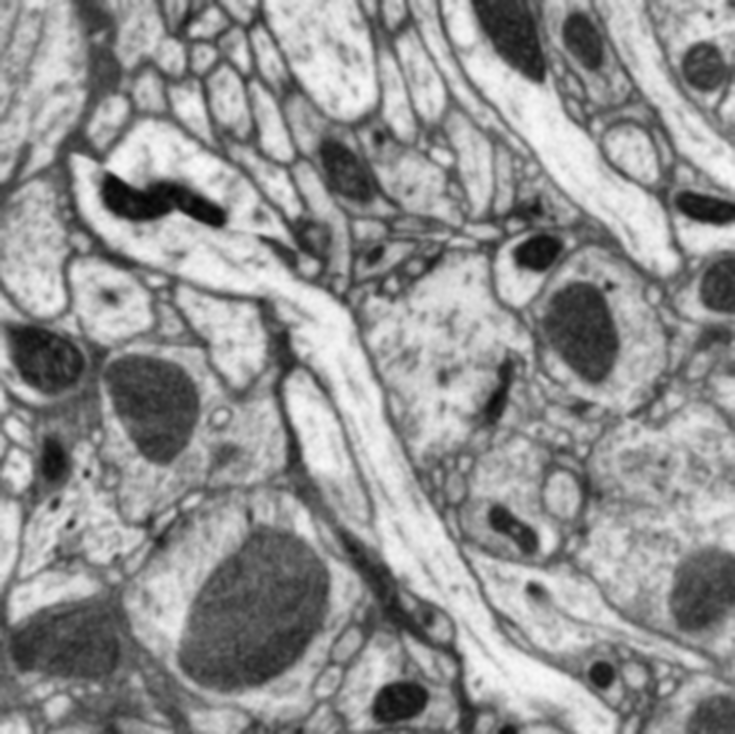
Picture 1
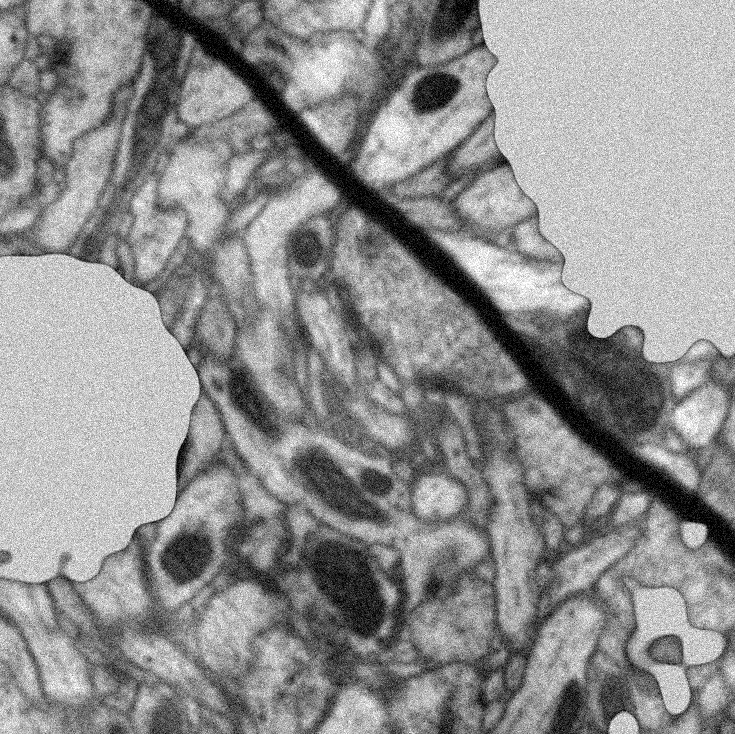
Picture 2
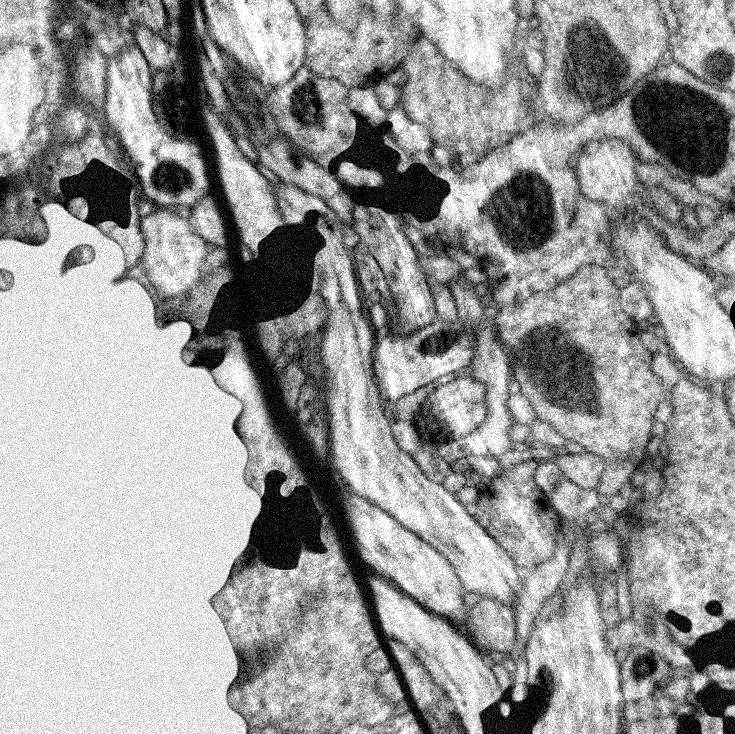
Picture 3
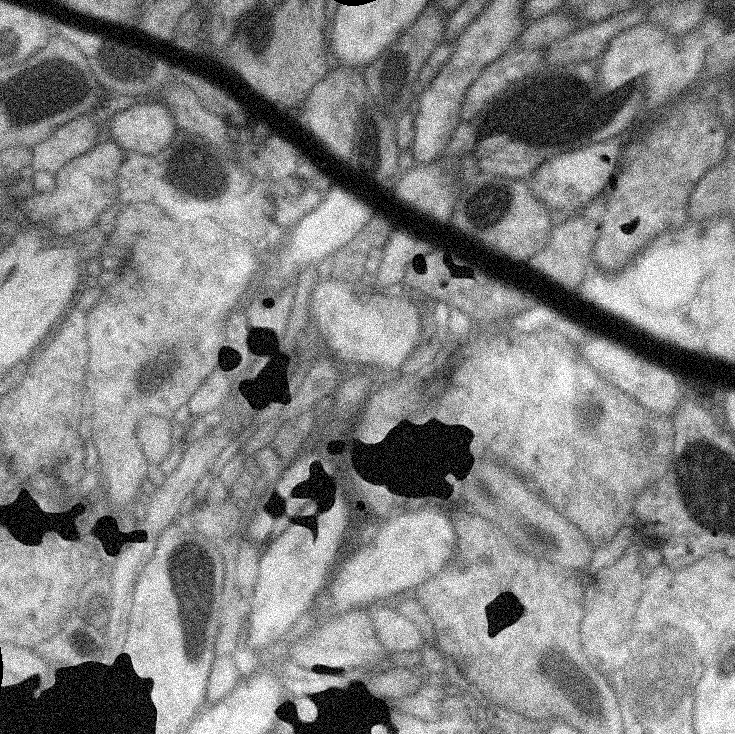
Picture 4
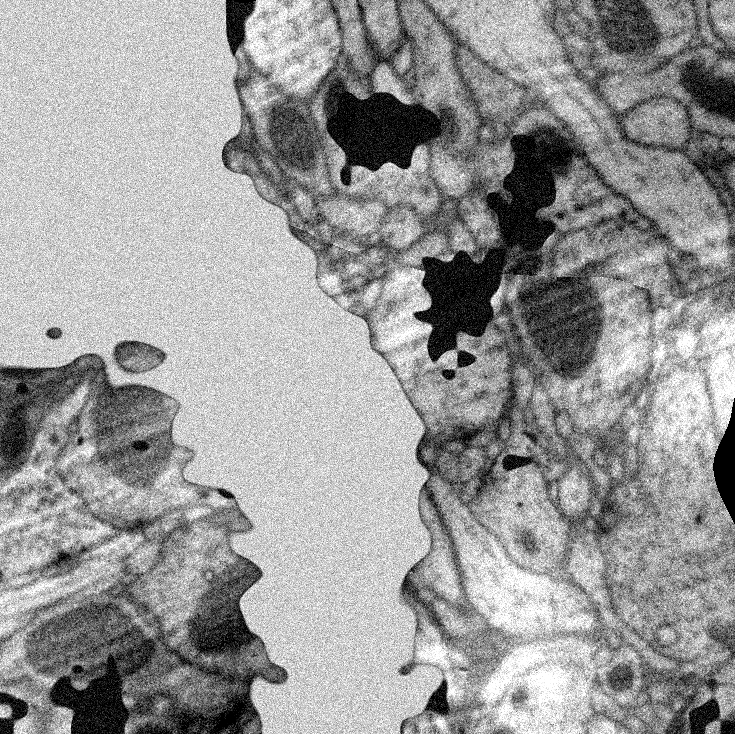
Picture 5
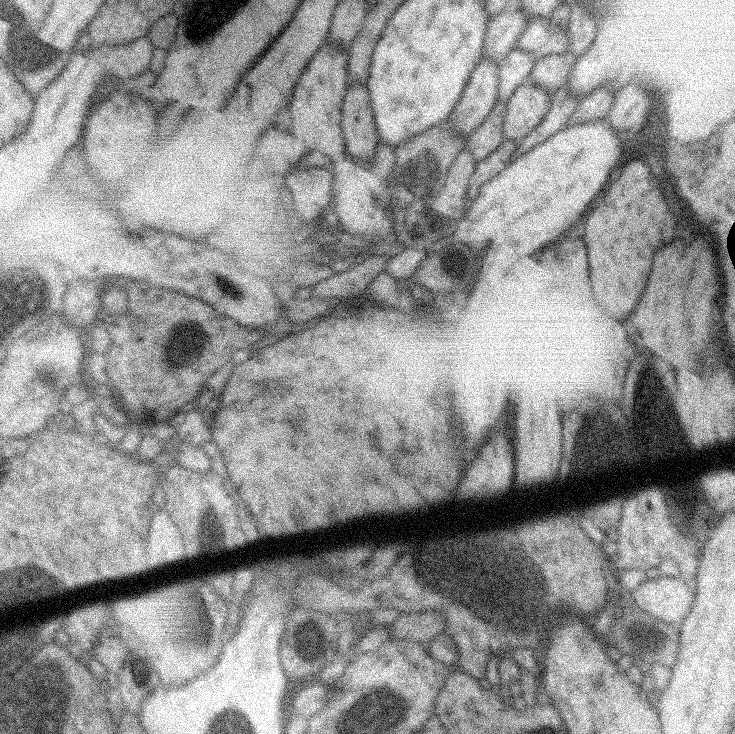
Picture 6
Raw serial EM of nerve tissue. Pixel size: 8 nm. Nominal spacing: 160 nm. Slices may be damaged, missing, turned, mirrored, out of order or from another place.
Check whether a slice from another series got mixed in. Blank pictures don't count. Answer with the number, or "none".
none

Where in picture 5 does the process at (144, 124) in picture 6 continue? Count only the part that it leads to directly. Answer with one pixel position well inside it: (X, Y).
(660, 123)

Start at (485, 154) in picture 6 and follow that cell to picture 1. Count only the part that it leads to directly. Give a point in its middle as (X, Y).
(270, 136)

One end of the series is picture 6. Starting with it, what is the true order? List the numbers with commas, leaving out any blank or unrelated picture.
6, 1, 5, 3, 4, 2

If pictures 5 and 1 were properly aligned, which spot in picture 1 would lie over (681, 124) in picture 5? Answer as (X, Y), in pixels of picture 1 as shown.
(644, 162)

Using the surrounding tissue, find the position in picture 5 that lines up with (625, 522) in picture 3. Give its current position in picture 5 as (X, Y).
(615, 527)

